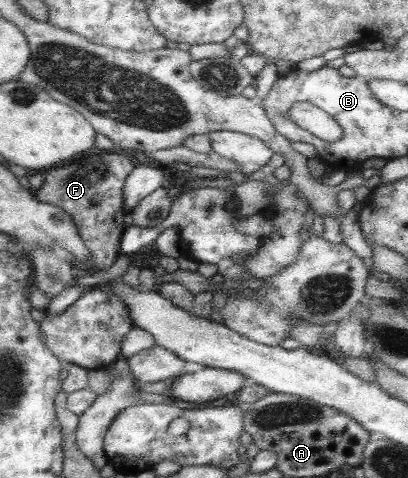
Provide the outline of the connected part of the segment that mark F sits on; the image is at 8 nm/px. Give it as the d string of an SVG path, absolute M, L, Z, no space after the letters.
M93 146L86 154L70 158L62 168L52 168L44 174L44 184L32 192L38 202L56 206L68 214L76 227L78 240L88 252L88 263L76 263L68 254L68 264L80 273L92 274L108 268L120 256L120 235L125 230L123 218L126 210L122 204L122 188L136 162L114 150L98 150Z

